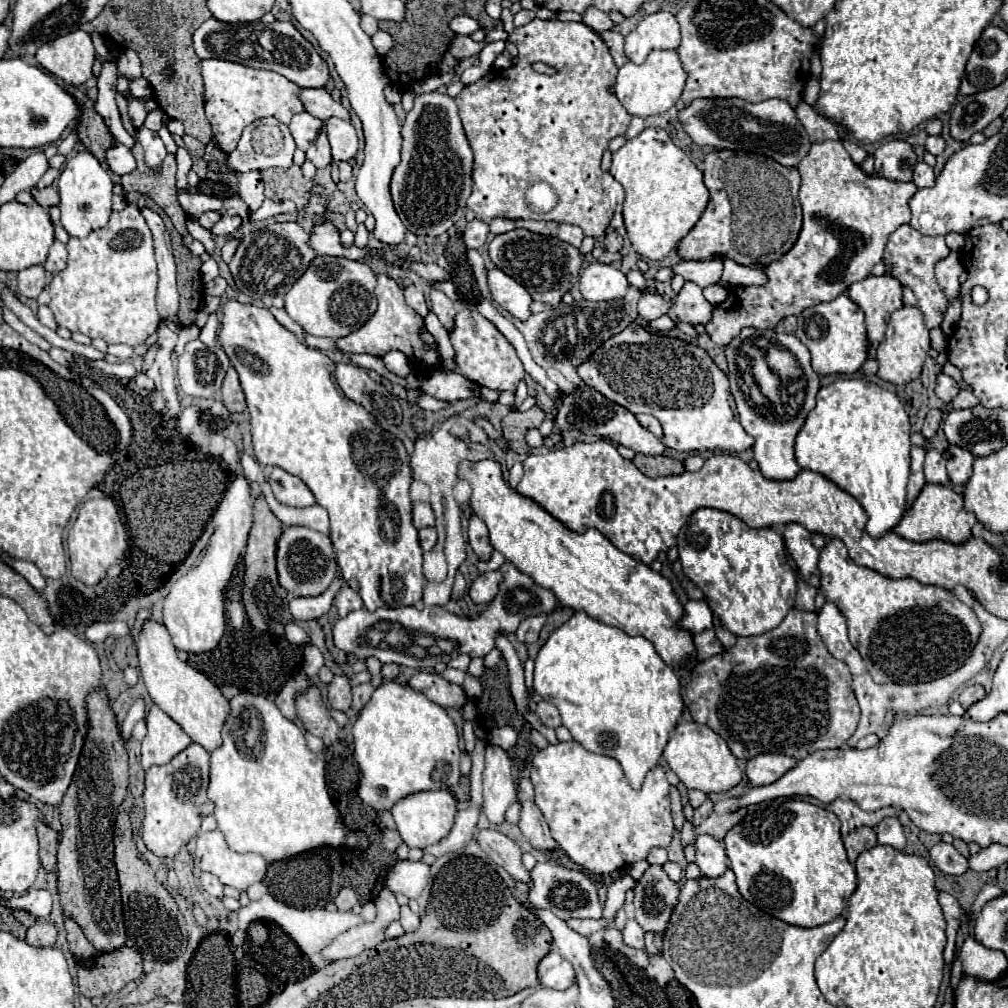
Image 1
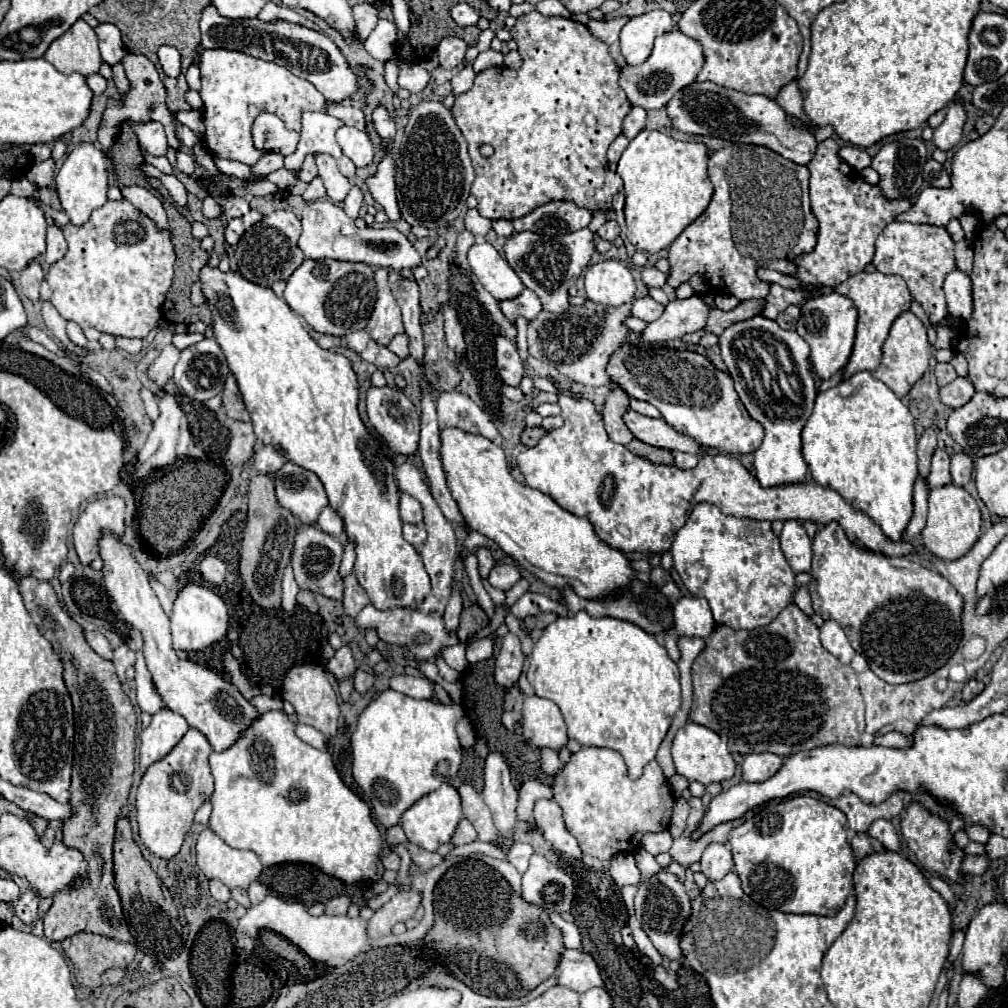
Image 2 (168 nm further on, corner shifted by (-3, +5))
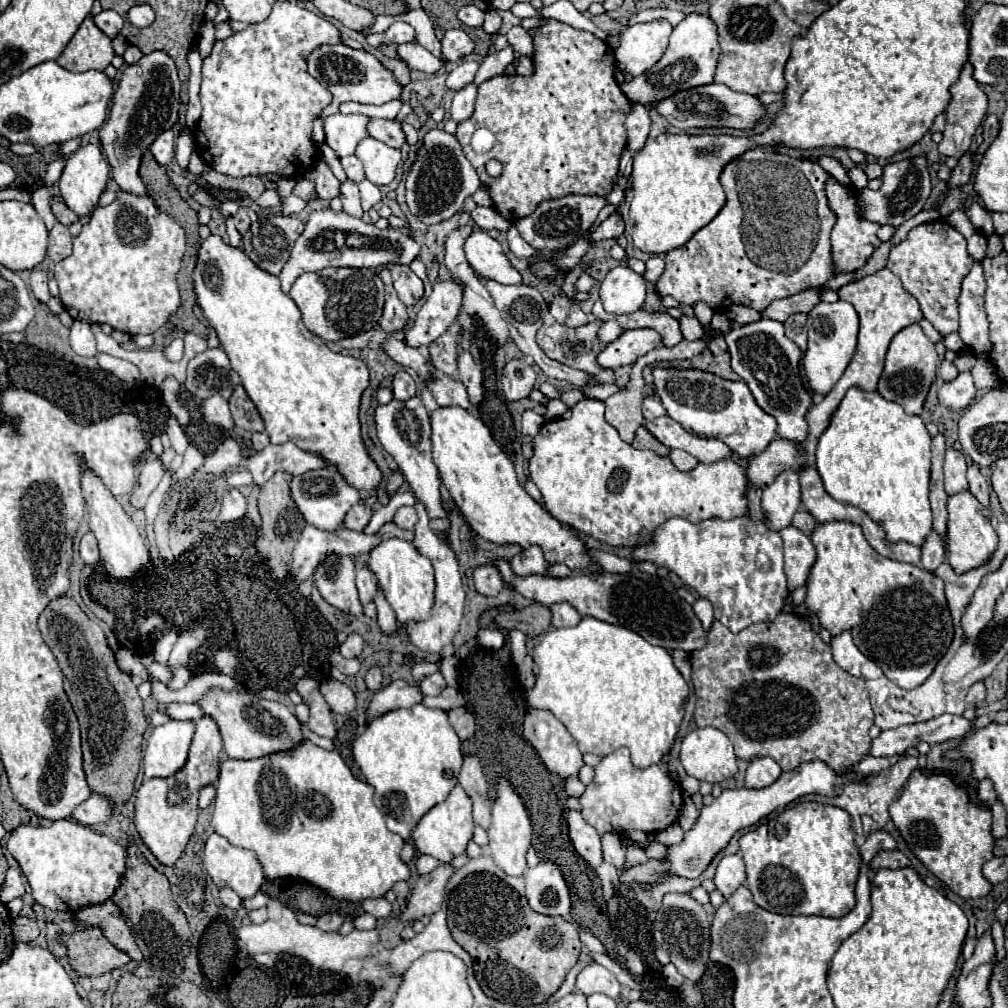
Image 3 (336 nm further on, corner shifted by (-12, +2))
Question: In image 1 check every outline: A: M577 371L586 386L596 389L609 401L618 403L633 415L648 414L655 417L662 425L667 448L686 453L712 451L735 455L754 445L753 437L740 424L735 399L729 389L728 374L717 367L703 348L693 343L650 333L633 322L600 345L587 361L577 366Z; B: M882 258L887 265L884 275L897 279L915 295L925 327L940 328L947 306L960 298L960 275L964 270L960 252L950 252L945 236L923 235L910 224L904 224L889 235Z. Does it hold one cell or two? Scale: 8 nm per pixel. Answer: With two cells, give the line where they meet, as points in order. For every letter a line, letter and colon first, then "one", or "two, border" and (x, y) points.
A: one
B: two, border (949, 251), (934, 266), (933, 270), (936, 283), (949, 302)

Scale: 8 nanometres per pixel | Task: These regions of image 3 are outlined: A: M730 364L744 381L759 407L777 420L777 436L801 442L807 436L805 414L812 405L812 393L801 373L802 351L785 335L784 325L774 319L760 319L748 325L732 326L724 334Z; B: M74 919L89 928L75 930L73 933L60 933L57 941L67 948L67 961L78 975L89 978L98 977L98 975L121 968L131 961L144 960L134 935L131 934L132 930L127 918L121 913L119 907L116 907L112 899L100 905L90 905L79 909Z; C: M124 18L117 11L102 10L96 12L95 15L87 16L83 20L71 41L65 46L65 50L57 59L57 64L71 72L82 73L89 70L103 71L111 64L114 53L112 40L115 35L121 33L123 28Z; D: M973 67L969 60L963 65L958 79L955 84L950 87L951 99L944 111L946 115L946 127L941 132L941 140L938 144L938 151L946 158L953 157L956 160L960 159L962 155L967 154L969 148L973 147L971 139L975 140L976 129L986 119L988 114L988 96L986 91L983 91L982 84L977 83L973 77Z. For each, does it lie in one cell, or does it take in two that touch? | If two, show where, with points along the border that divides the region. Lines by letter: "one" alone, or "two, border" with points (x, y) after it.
A: one
B: two, border (89, 928), (97, 927), (114, 946), (122, 950), (132, 960)
C: two, border (91, 15), (92, 21), (111, 40)
D: one

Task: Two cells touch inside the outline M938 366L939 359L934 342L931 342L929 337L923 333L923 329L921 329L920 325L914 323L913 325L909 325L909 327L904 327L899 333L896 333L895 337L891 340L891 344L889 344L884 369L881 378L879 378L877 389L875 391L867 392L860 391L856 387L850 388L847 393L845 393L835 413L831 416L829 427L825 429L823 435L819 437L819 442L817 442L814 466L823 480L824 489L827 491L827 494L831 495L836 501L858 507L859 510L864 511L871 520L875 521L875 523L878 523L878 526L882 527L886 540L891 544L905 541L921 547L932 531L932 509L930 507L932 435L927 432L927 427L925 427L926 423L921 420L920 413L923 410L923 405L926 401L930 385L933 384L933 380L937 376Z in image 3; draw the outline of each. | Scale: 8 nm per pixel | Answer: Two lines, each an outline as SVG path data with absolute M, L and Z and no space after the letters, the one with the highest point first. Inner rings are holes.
M918 323L904 327L891 340L885 358L884 369L876 391L893 403L899 404L908 415L918 415L923 410L930 385L937 376L939 359L934 342L923 333Z
M852 387L847 391L847 393L845 393L839 407L837 407L835 413L831 416L829 427L825 429L823 435L819 437L819 442L817 442L814 466L823 480L824 489L827 491L827 494L831 495L833 499L836 499L836 501L858 507L859 510L864 511L871 520L875 521L875 523L878 523L878 526L882 527L886 540L891 544L905 541L921 547L932 531L932 509L930 507L932 435L927 432L927 427L925 427L925 425L926 423L921 420L920 416L908 415L907 412L903 410L903 407L900 407L897 403L887 401L887 399L884 399L878 391L860 391L856 387Z

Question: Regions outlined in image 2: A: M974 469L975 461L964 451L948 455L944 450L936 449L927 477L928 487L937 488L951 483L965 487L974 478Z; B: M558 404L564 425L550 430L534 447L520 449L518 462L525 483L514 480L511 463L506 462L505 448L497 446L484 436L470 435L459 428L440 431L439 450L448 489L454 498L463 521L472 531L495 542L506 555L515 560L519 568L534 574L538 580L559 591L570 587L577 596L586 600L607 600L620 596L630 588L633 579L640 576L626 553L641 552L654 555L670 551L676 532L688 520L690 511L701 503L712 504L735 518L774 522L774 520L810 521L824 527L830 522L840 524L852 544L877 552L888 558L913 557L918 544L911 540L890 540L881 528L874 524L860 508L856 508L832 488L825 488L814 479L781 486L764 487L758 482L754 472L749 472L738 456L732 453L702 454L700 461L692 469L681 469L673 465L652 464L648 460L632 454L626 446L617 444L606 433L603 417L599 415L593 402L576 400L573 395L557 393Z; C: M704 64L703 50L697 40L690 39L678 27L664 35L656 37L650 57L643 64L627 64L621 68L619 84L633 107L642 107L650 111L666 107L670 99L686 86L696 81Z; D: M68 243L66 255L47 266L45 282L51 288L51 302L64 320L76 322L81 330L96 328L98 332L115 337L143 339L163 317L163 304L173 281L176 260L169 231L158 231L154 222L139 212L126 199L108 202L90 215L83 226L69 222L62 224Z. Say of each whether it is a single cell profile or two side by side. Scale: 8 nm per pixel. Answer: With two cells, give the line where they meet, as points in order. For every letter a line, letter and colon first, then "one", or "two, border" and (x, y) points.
A: two, border (951, 455), (950, 474), (953, 482)
B: two, border (525, 483), (546, 493), (571, 513), (585, 517), (602, 540), (625, 553)
C: one
D: one

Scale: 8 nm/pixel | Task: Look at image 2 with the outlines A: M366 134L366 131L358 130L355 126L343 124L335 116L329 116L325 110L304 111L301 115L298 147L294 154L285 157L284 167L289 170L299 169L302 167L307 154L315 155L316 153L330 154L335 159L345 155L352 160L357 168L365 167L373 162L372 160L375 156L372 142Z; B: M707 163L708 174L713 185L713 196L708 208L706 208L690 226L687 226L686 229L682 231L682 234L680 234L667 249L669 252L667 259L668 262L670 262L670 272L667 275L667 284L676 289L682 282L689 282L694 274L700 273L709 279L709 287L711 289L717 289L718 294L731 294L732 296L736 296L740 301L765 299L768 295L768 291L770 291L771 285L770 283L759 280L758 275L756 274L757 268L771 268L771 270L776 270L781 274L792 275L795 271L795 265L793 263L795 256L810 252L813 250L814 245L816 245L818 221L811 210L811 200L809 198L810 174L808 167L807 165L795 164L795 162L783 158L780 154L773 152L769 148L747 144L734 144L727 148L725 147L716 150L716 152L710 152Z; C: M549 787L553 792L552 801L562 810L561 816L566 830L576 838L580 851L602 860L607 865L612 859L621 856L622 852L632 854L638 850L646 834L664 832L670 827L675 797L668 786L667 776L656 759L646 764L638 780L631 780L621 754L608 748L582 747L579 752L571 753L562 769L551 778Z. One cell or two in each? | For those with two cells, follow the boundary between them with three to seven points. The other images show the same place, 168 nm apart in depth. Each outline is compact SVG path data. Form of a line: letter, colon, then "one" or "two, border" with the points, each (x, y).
A: two, border (343, 125), (334, 134), (343, 154)
B: one
C: one

